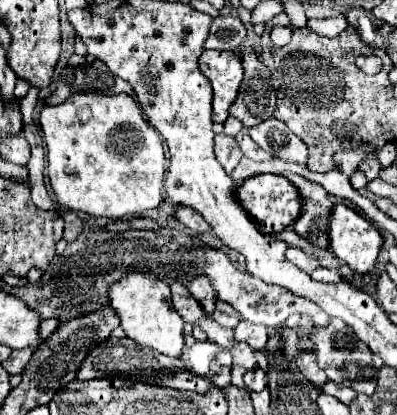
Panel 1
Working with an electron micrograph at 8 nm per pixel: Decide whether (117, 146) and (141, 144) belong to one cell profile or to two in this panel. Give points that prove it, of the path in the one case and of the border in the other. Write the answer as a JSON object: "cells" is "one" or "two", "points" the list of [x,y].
{"cells":"one","points":[[129,144]]}

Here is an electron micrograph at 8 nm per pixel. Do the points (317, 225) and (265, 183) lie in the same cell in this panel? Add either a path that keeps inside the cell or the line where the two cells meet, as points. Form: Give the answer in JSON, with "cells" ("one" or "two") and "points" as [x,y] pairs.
{"cells":"two","points":[[282,175],[297,188],[301,195],[301,213],[292,226]]}

